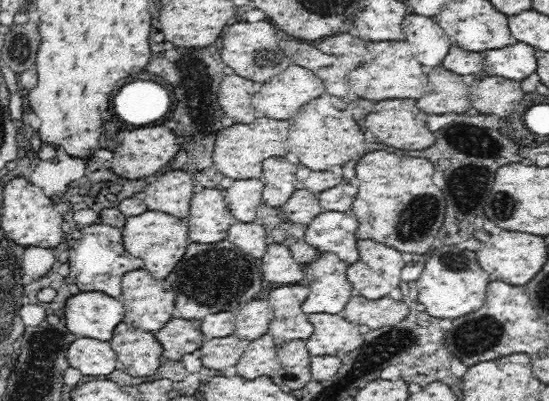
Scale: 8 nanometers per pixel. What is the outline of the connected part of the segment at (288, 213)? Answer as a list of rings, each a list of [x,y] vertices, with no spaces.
[[[297,189],[289,200],[281,205],[279,211],[283,220],[292,224],[309,225],[320,213],[323,213],[317,193],[307,189]]]

